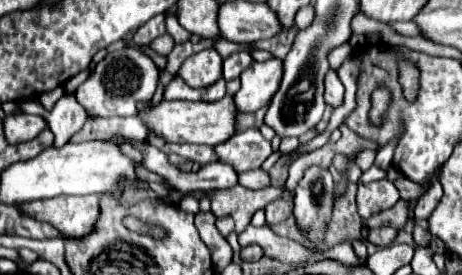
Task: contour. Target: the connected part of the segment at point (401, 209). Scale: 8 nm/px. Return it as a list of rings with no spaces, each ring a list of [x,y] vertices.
[[[399,200],[395,206],[373,214],[371,218],[365,220],[365,224],[369,228],[377,228],[377,226],[393,226],[397,230],[401,230],[405,224],[409,222],[409,202],[407,200]]]

